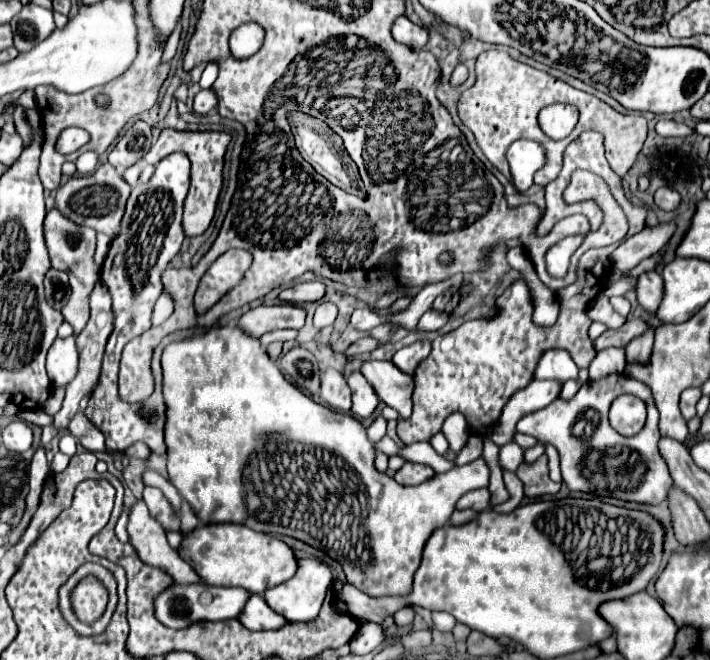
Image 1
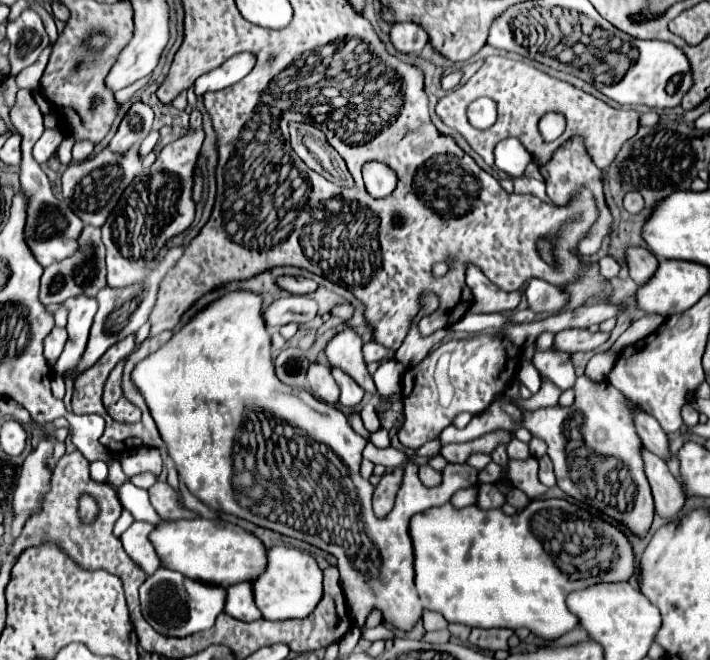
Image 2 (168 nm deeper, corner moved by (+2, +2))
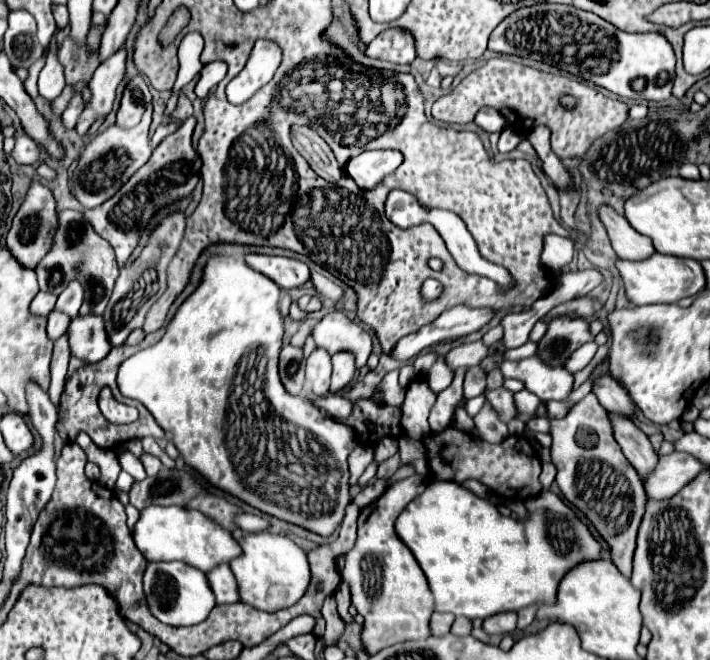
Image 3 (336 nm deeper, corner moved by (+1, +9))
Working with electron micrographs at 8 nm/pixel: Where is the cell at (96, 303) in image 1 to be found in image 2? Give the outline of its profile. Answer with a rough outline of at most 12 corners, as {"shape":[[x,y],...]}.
{"shape":[[172,247],[138,283],[98,293],[98,313],[76,377],[134,335],[158,285],[182,257]]}

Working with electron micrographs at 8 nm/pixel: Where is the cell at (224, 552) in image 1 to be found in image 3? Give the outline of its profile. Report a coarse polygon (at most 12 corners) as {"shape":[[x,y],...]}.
{"shape":[[141,510],[133,538],[149,562],[205,574],[243,548],[199,510]]}

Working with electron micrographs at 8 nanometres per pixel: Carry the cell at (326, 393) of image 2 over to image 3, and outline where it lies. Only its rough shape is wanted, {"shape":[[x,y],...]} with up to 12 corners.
{"shape":[[317,348],[307,358],[307,382],[317,396],[329,392],[331,356]]}

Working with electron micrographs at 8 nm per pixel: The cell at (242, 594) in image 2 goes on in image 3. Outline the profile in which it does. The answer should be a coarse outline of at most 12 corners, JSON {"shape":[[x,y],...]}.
{"shape":[[229,566],[211,570],[217,604],[241,600],[239,584]]}

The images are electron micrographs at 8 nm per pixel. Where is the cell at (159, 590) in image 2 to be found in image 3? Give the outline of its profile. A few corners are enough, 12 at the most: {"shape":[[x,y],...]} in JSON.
{"shape":[[149,562],[149,612],[169,626],[207,620],[215,596],[185,562]]}

